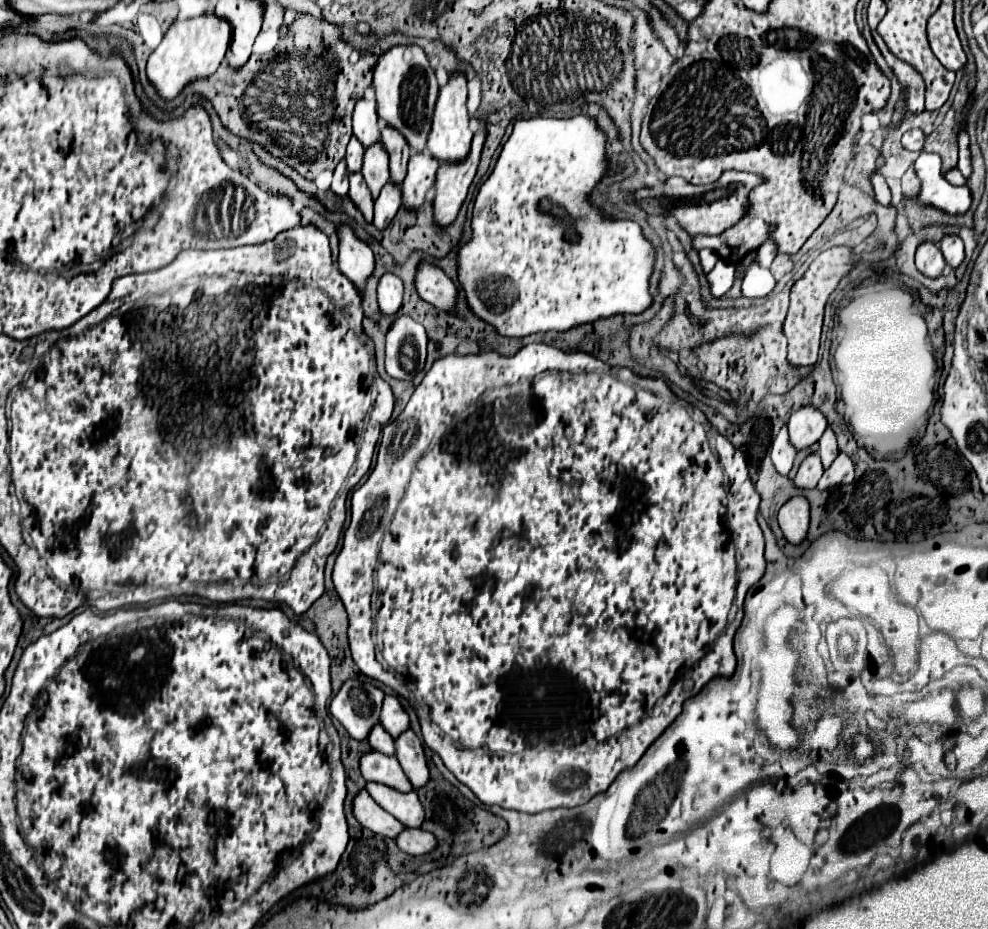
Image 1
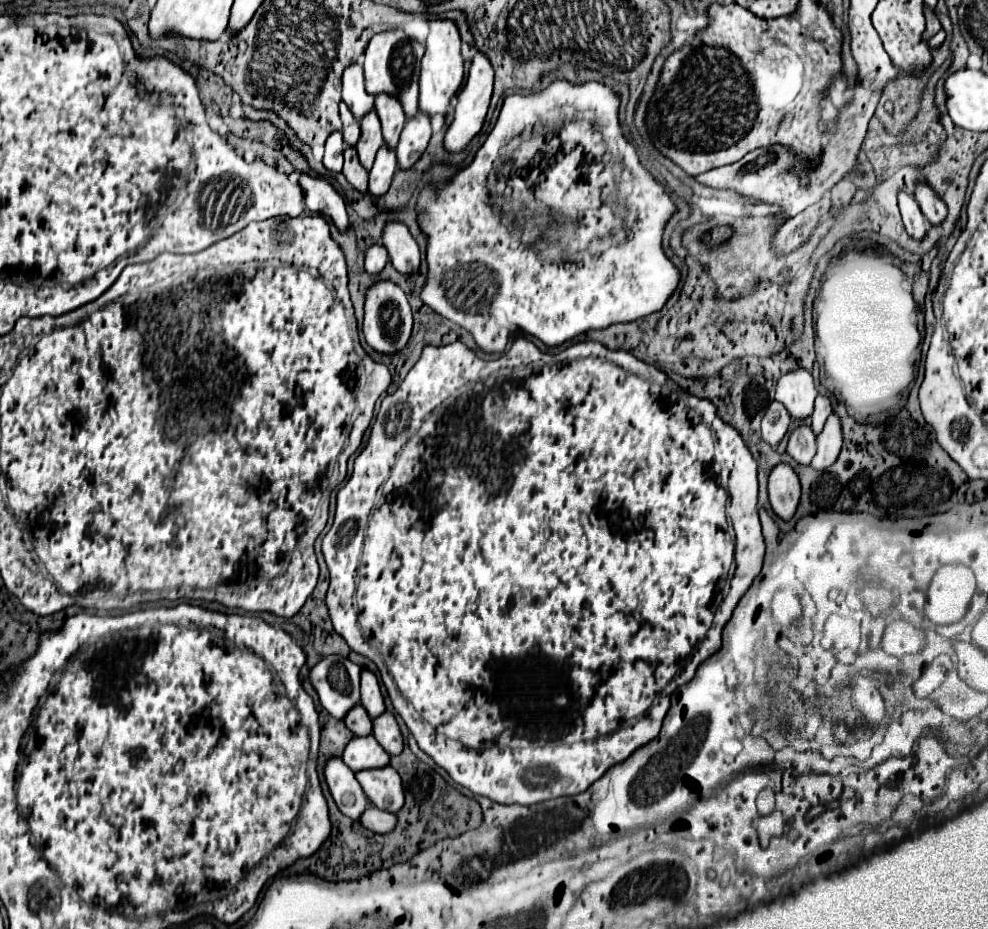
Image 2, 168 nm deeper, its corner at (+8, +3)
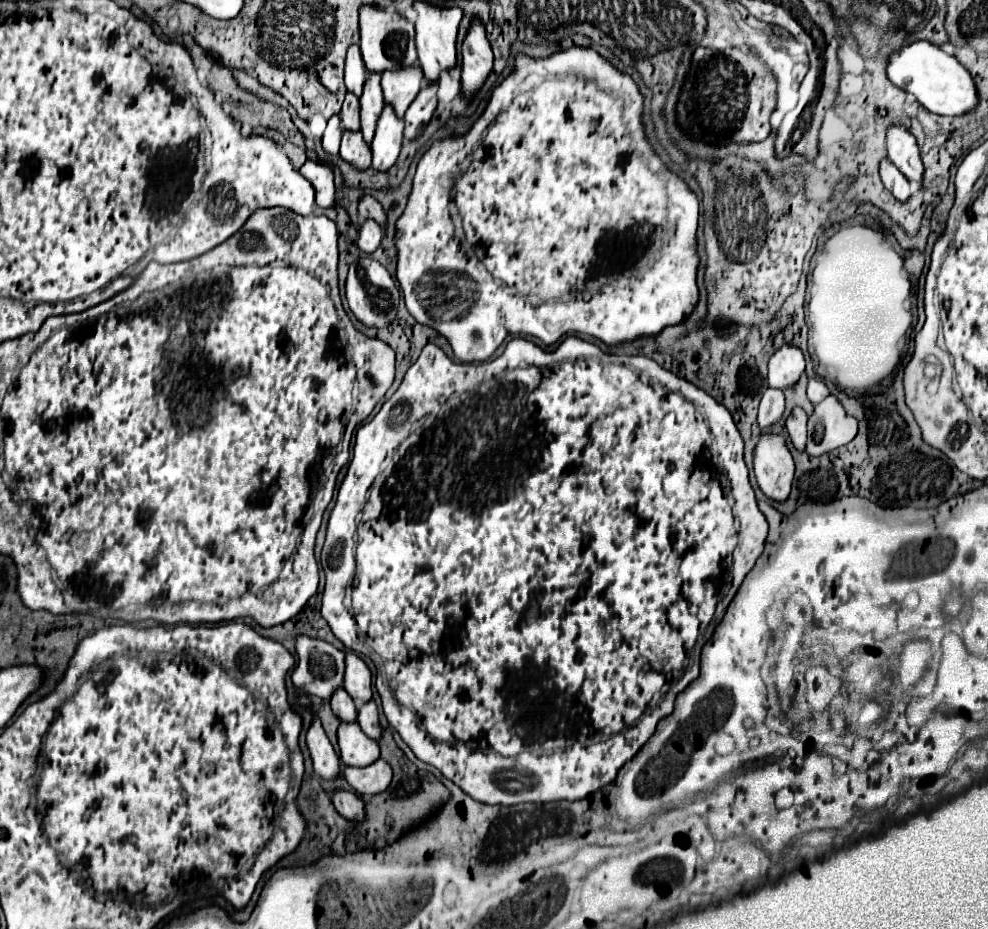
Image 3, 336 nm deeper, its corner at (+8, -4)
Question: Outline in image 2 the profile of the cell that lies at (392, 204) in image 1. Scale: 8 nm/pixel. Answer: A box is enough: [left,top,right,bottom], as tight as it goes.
[369,145,397,195]

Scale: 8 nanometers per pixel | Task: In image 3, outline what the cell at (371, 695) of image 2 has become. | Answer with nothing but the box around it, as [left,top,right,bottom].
[343,654,373,704]

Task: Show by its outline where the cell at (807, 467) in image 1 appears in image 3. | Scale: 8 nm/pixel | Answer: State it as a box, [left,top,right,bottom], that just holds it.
[787,408,807,452]

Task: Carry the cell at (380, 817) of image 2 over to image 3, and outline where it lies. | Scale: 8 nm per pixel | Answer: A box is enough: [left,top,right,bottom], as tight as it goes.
[331,792,365,822]

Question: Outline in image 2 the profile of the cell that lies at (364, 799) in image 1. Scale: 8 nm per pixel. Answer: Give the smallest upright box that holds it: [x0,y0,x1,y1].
[325,757,369,821]

